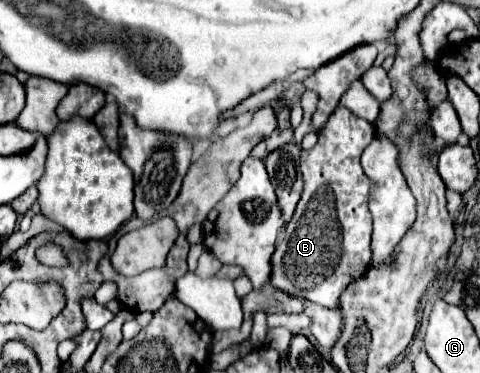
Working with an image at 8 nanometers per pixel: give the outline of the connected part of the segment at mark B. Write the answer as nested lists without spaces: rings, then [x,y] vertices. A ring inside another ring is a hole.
[[[337,106],[325,128],[319,132],[319,142],[315,148],[301,152],[301,172],[305,180],[303,194],[271,258],[273,272],[269,282],[277,290],[293,294],[301,302],[307,300],[325,308],[339,308],[339,296],[345,292],[345,288],[367,272],[371,264],[371,214],[367,208],[369,180],[363,174],[359,160],[363,150],[375,138],[376,132],[376,127],[371,126],[367,120],[355,116],[345,106]]]

